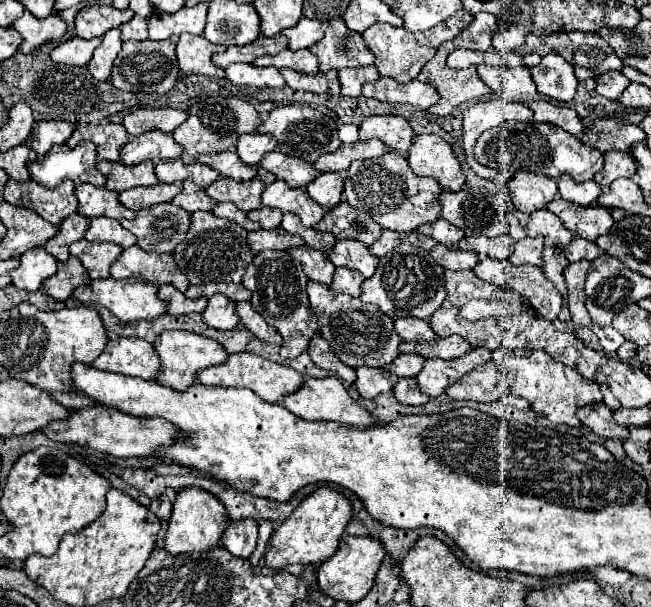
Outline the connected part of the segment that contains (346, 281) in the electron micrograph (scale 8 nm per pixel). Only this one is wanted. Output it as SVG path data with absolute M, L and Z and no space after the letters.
M336 268L334 272L334 282L330 284L332 290L336 292L344 292L344 294L350 294L350 296L360 296L360 286L362 286L362 274L358 274L356 270L350 270L350 268Z

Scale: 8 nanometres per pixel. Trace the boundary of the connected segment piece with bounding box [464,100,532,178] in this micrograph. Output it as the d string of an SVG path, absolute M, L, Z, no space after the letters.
M488 100L488 102L478 102L470 106L464 112L464 156L472 172L480 178L494 178L496 172L492 172L486 166L480 166L474 160L474 142L480 136L480 132L498 126L502 122L510 120L520 120L526 122L532 118L532 110L520 102L500 102L500 100Z

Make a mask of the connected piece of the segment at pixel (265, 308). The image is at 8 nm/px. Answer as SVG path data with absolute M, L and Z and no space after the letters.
M264 250L256 254L242 278L242 284L252 292L250 304L254 310L282 334L282 358L296 358L302 354L308 348L312 336L318 332L316 314L306 294L306 282L308 278L302 270L302 264L294 262L288 252L282 250Z

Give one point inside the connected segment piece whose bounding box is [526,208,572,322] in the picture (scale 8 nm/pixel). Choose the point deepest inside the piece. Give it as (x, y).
(543, 223)

